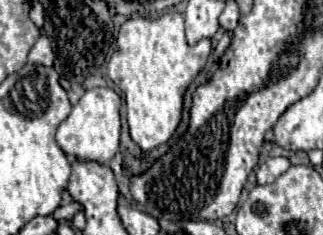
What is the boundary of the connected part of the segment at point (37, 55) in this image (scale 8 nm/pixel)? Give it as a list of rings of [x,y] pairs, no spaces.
[[[40,30],[40,38],[38,38],[36,44],[32,46],[30,56],[28,56],[28,62],[30,62],[30,64],[52,66],[52,62],[54,62],[54,52],[52,52],[52,48],[50,48],[50,42],[48,42],[44,30]]]

